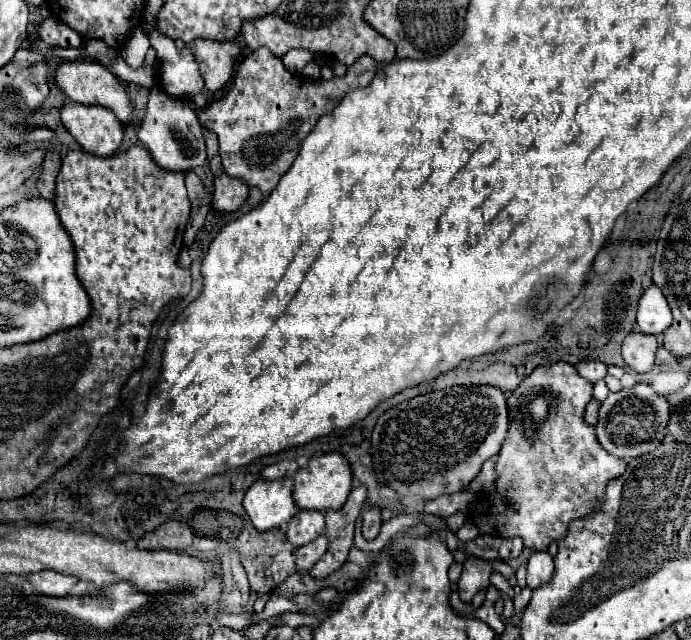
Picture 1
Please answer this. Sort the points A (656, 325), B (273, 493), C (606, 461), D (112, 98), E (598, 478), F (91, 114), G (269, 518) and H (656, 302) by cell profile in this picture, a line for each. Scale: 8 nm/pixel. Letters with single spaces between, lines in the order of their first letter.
A H
B G
C E
D
F

